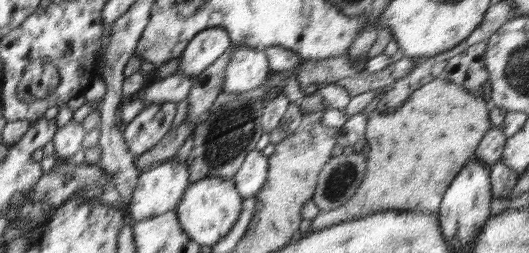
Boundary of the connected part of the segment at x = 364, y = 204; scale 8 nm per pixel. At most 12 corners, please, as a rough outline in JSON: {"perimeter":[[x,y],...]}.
{"perimeter":[[447,78],[393,114],[368,109],[370,151],[347,203],[310,231],[387,210],[437,212],[491,129]]}

